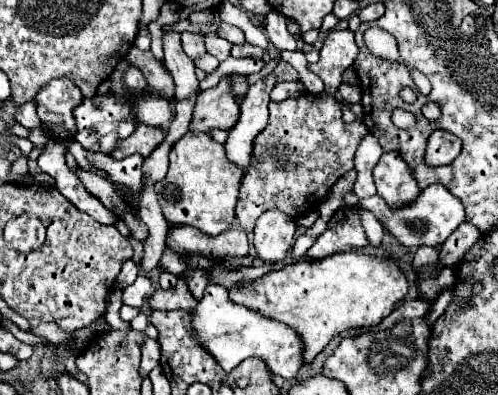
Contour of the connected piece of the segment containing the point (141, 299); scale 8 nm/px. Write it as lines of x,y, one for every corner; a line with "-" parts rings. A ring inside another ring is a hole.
137,277
137,281
123,291
123,303
129,307
141,307
151,295
151,291
151,281
147,277

